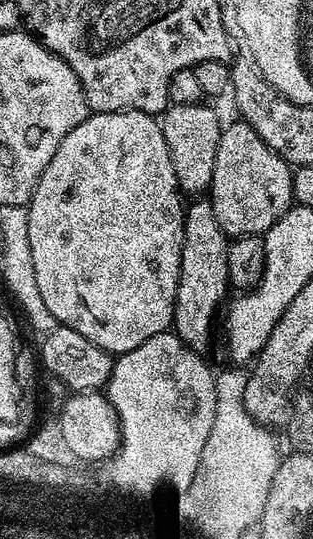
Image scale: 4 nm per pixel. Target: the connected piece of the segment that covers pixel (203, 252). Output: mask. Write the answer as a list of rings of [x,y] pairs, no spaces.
[[[207,198],[190,200],[193,201],[188,201],[185,209],[179,290],[175,298],[172,327],[188,348],[204,353],[205,347],[213,340],[213,319],[217,316],[217,307],[221,303],[221,307],[226,303],[231,292],[227,278],[227,250],[230,237],[226,236],[219,222],[215,222],[215,210]]]

